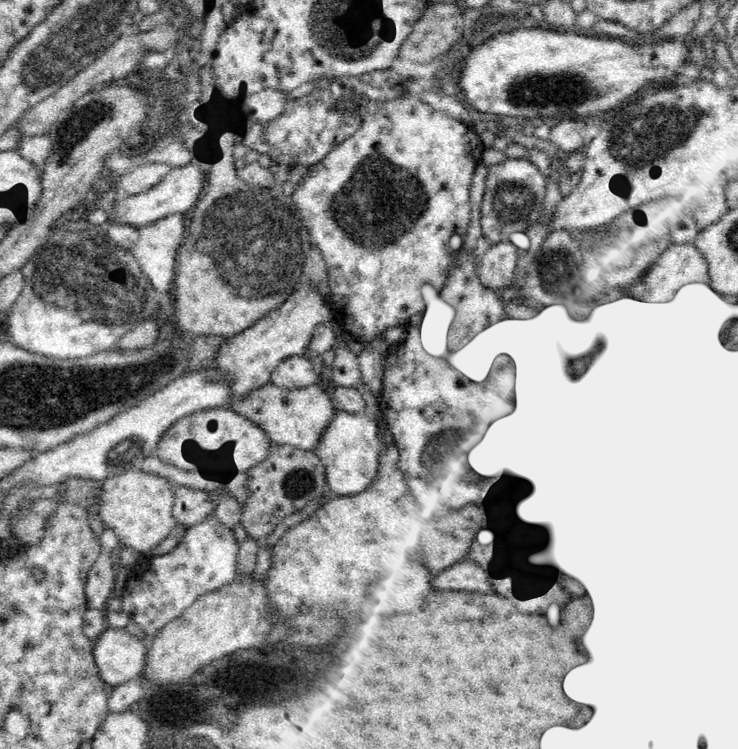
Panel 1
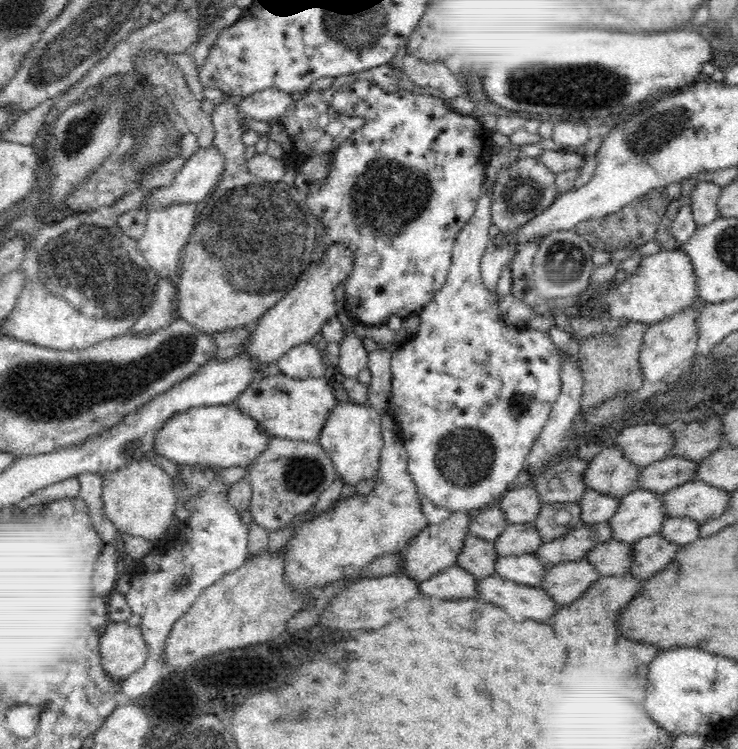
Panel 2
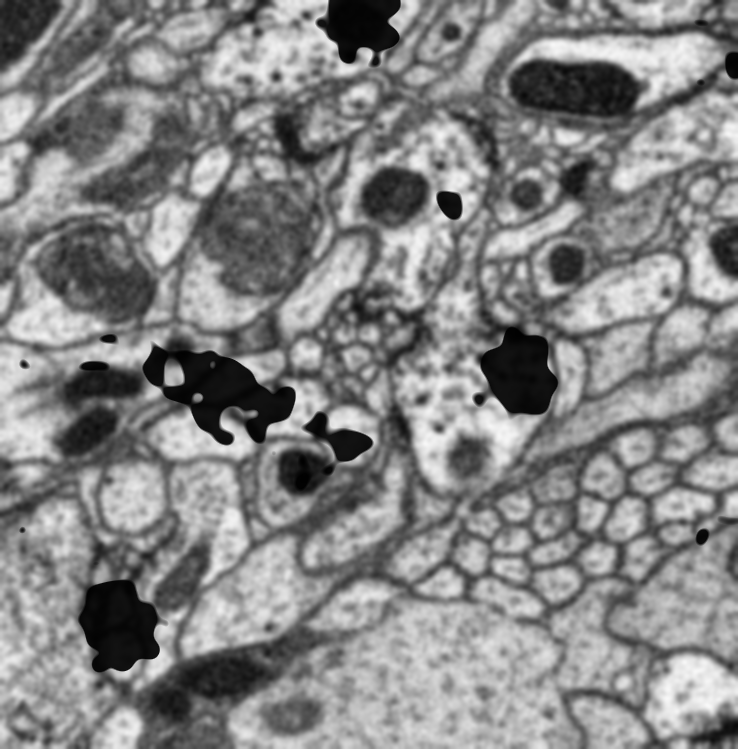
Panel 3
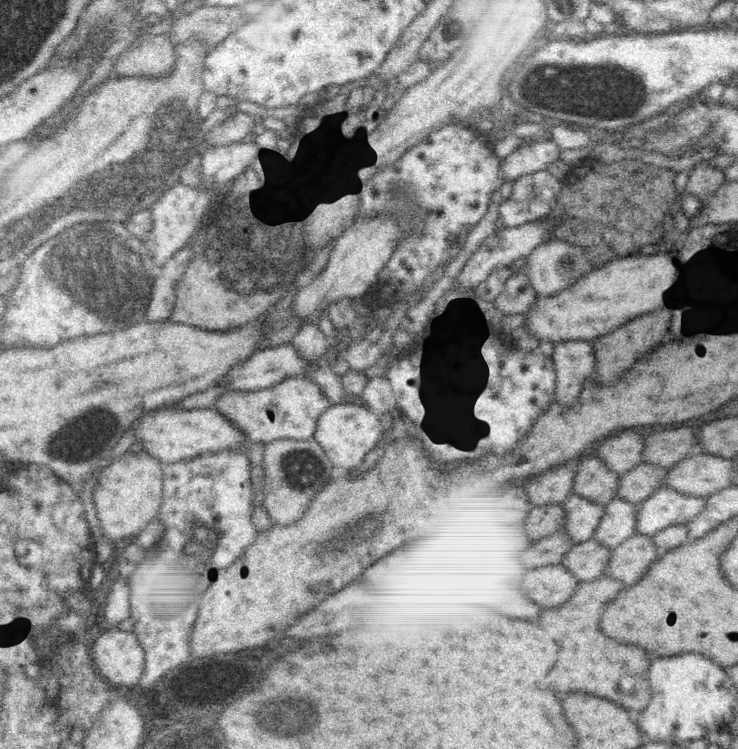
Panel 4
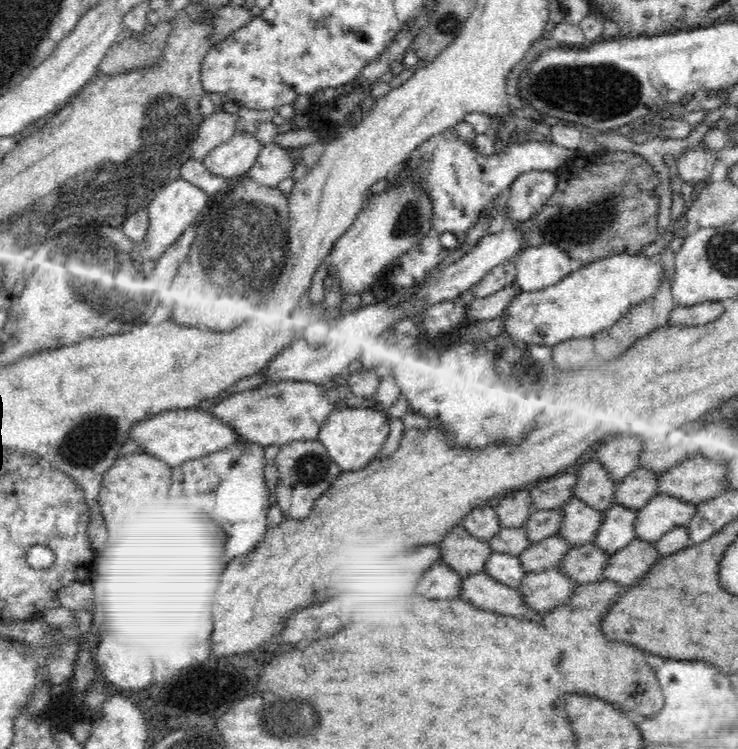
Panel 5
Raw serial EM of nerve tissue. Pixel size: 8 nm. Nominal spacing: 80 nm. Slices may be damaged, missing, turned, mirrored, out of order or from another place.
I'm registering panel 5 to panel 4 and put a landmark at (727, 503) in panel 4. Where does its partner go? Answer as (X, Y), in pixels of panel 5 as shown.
(735, 505)

